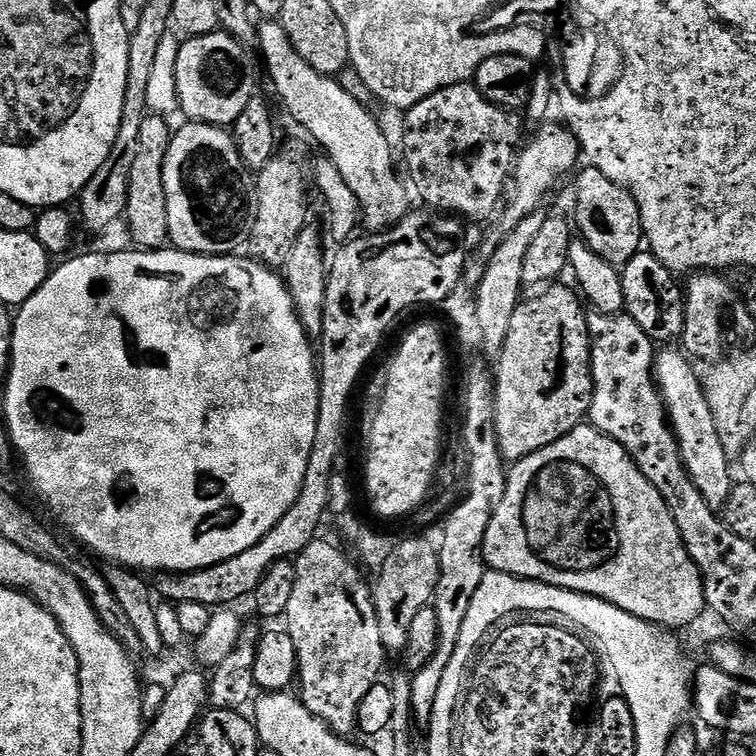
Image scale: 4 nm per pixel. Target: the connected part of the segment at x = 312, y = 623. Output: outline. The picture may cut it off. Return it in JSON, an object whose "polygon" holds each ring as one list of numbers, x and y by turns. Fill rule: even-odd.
{"polygon":[[312,540,310,546,306,546,306,550,295,557,296,579,286,613,286,631,297,650,300,701,306,706,306,710,310,710,310,714,314,714,333,732,345,738,351,737,352,731,357,731,358,706,362,698,370,694,370,686,381,679,380,671,383,670,386,659,382,634,378,634,378,614,372,601,372,589,369,581,364,581,363,574,356,569,357,561,352,556,351,558,328,540]]}

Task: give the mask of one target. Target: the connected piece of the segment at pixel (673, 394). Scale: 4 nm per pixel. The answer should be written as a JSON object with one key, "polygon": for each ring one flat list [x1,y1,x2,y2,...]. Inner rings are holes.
{"polygon":[[668,346,657,351,654,369,656,382,660,395,664,398,664,406,668,409,669,421,676,431,676,441,680,443,680,453,686,470,694,486,698,486,702,498,706,498,706,506,720,514,726,506,726,498,730,498,734,468,726,460,725,451,722,450,717,427,714,426,713,415,710,414,706,394,703,393,703,386,700,384,700,377,697,369,692,369,693,361,683,351,675,352,674,349,675,347]]}

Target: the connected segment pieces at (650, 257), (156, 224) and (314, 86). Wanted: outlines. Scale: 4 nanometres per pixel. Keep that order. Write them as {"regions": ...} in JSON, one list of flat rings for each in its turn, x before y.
{"regions":[[[642,250,634,258,630,258,628,264,623,265,620,272,622,282,622,294,624,295,624,312,657,345,668,346,680,335,685,335,684,306,686,303,686,292,679,284,677,273,671,272,650,250]],[[149,114,145,116,142,122,142,130,140,132,140,137,138,138,138,155,136,161,134,162,134,167,130,173,130,194,128,195,128,201,124,207,123,219,128,220,128,232,132,235,132,240,137,249,140,250,164,250,169,247,170,241,168,235,170,234,170,218,166,214,166,186,164,185,164,167,166,166,166,150,170,150,170,142,172,141,172,133,174,131,173,125,168,125,169,122,163,115]],[[264,22,258,28,258,49,264,55,272,84,284,108,325,148,326,156,338,166,339,173,360,203,363,227,369,233,385,231,410,211,408,192,392,173,392,144,380,124,368,113,368,104,354,98,340,85,339,79,318,74,286,38,278,22]]]}

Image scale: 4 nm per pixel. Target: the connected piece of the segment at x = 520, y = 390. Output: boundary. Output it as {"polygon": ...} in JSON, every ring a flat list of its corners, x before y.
{"polygon":[[556,282,545,287,533,300,521,299,520,305,514,310,514,318,510,318,510,334,506,334,506,342,498,353,500,365,494,368,494,387,496,390,496,433,498,434,498,446,505,461,515,462,558,442,570,430,574,430,580,424,585,423,588,411,592,405,592,339,588,333,588,318,585,305,581,297,571,287,563,288,563,283]]}

